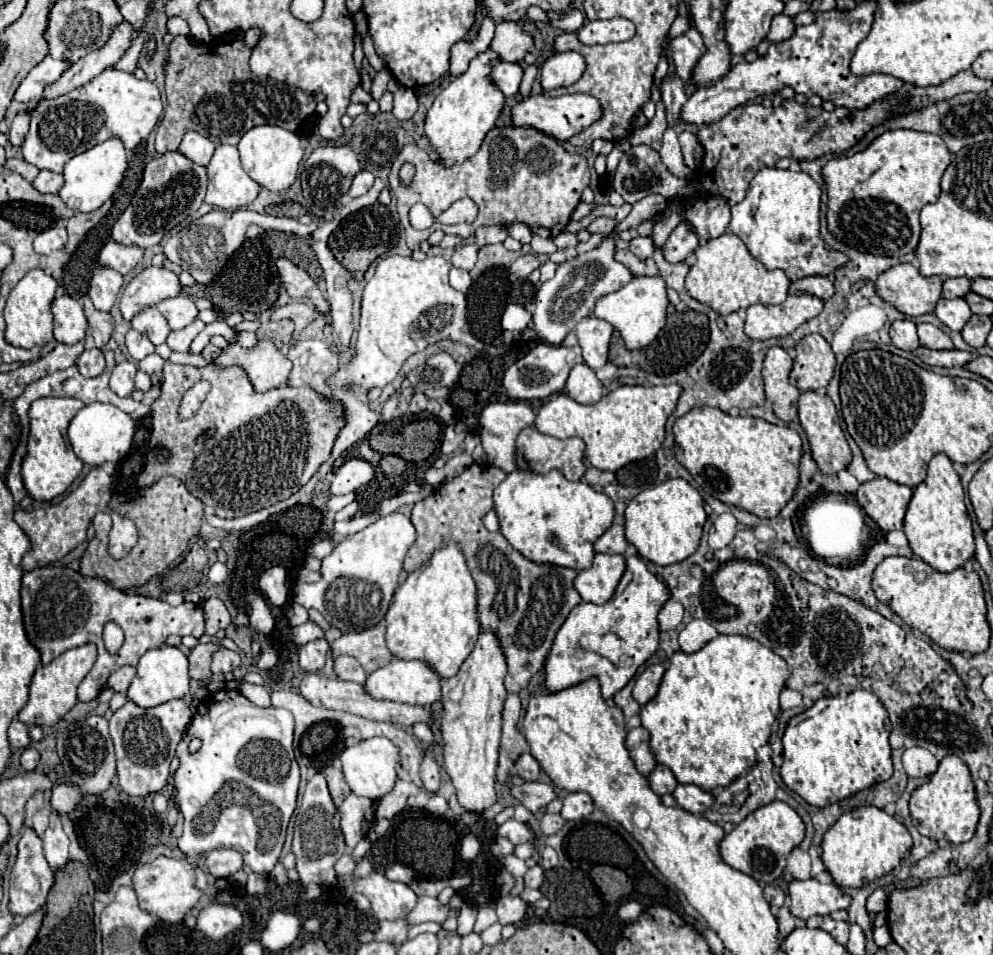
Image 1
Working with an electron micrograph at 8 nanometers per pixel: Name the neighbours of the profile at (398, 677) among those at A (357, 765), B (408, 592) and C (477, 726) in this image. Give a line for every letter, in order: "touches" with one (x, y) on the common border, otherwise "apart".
A: apart
B: touches (421, 661)
C: touches (440, 690)

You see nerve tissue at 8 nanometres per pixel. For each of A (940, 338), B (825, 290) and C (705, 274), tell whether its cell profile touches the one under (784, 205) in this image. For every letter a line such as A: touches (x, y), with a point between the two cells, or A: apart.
A: apart
B: touches (813, 274)
C: touches (757, 259)

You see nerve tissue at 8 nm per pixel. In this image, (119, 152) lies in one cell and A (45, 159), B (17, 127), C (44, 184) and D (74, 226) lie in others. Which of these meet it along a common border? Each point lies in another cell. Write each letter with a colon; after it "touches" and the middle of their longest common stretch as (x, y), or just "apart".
A: touches (95, 145)
B: apart
C: touches (63, 182)
D: touches (94, 209)

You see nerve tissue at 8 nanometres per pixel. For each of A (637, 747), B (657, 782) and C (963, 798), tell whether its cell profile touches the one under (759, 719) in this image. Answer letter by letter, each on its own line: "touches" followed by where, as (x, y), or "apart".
A: touches (649, 742)
B: touches (669, 769)
C: apart

